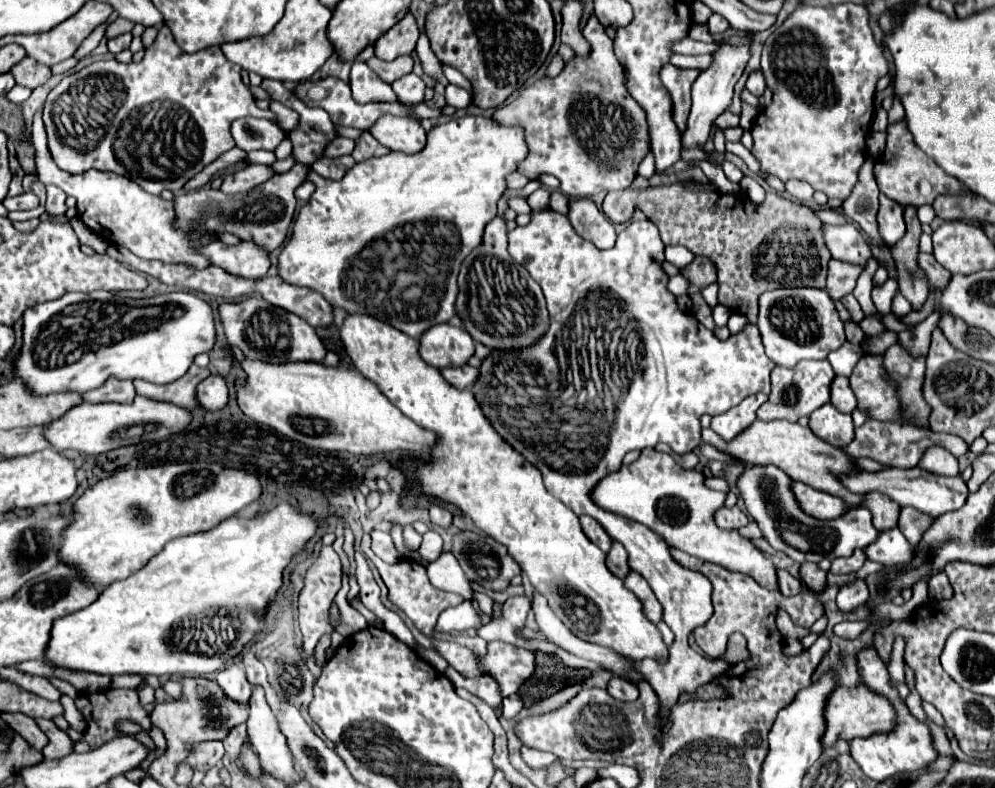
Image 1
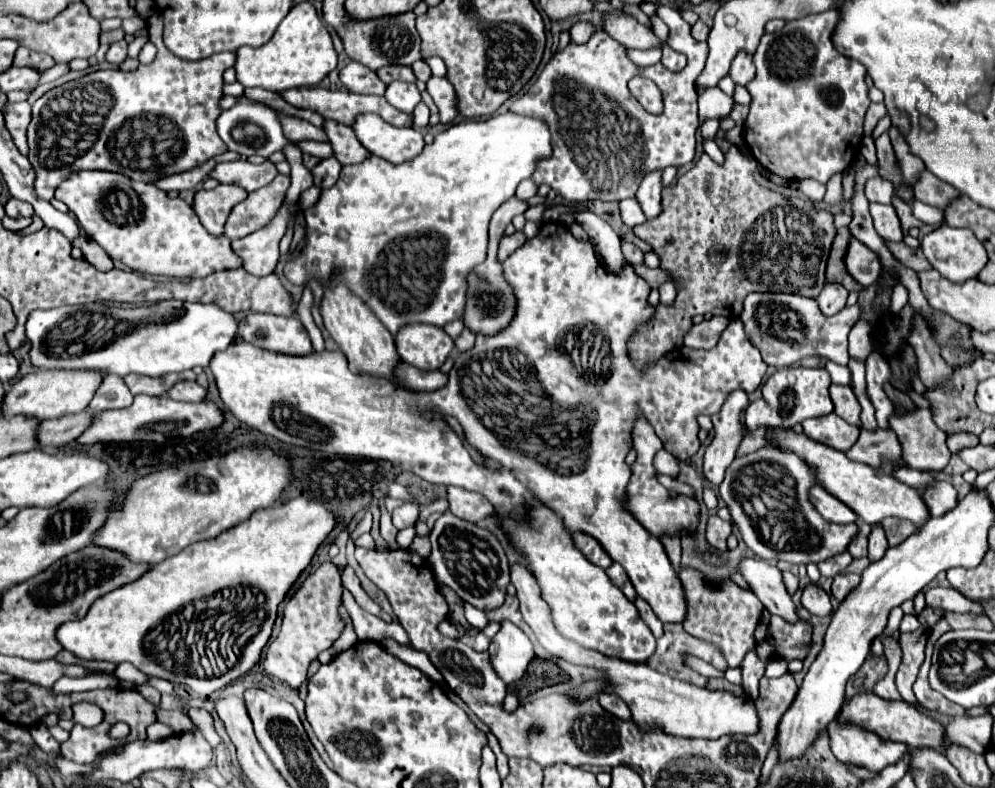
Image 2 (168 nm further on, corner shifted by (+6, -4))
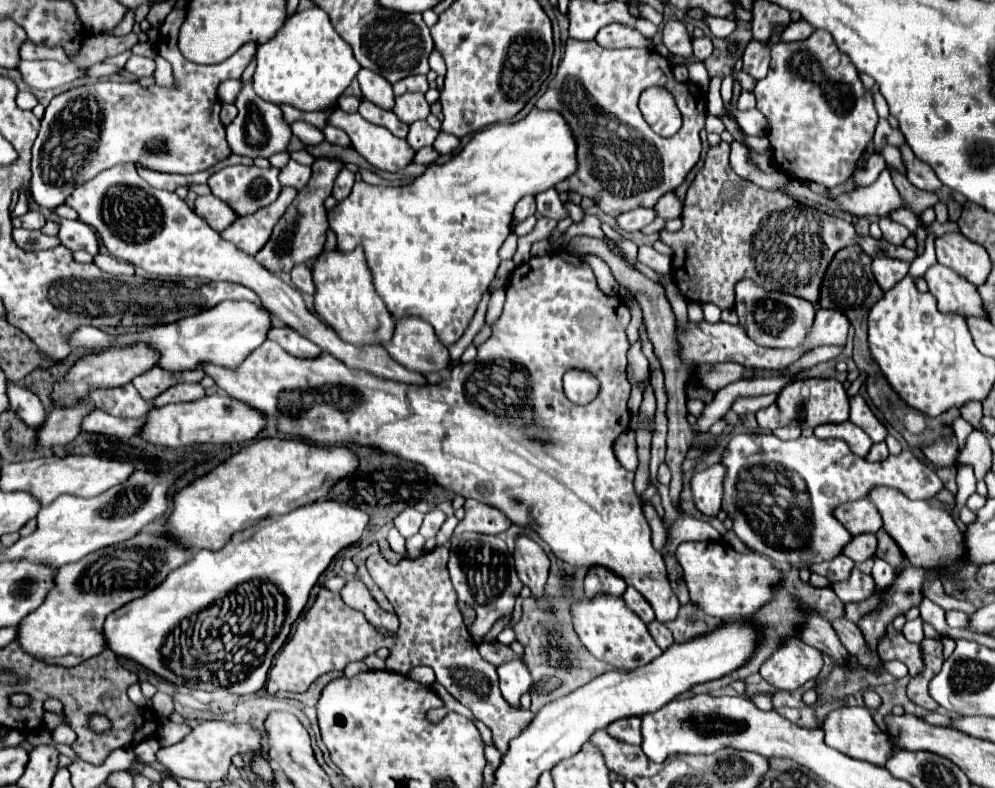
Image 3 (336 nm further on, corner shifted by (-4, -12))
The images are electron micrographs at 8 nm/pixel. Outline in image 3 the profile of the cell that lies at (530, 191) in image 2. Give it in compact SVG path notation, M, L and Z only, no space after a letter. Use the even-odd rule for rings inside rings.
M555 188L545 190L545 192L539 192L535 196L535 202L537 202L537 212L541 216L553 218L553 220L561 220L561 218L567 216L567 210L565 210L563 202L559 200L559 194L557 194Z

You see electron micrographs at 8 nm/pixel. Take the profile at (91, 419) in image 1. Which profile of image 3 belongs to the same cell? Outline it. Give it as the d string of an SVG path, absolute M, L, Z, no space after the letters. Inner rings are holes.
M207 396L195 402L167 404L161 408L151 408L145 416L143 428L137 432L139 438L165 448L189 448L195 444L231 444L253 440L257 432L265 426L265 416L235 402L229 396Z

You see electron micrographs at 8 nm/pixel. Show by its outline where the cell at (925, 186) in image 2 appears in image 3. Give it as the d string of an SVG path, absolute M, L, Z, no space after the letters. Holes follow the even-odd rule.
M907 144L901 146L901 154L903 154L903 162L907 166L907 178L913 186L917 186L919 190L925 190L925 192L937 192L943 186L939 182L939 178L935 176L935 172L931 170L931 166L921 162Z

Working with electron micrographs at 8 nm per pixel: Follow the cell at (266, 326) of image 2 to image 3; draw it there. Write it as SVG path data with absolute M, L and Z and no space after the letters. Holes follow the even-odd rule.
M275 326L267 332L269 340L279 342L279 346L283 346L283 350L287 350L289 354L295 354L297 358L315 358L321 354L319 346L315 346L311 340L299 336L295 330L287 328L287 326Z

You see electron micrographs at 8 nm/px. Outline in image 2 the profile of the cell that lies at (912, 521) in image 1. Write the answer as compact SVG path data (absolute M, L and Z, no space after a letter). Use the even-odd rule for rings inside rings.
M885 518L881 522L881 528L885 530L885 536L887 536L887 542L889 546L897 546L901 544L909 534L917 532L917 528L913 528L909 522L901 522L897 518Z

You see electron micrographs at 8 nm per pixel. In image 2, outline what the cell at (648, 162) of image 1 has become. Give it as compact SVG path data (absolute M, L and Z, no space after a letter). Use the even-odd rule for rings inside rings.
M627 198L627 200L623 200L623 202L619 204L621 220L623 220L623 224L629 226L629 228L633 228L633 226L637 226L637 224L643 224L643 222L647 220L647 218L643 216L641 208L637 208L637 206L639 206L639 204L637 204L635 198Z

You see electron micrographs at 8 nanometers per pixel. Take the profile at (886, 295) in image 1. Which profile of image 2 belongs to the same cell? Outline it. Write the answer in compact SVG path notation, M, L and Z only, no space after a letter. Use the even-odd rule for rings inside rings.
M753 292L745 298L743 302L743 312L739 314L739 320L743 322L743 328L751 340L751 344L755 348L759 348L763 360L769 366L775 368L787 368L793 362L807 358L807 356L825 356L829 360L833 360L835 364L847 366L849 362L849 354L847 354L847 334L853 328L853 324L859 320L859 306L851 306L851 308L843 308L839 314L835 316L823 316L817 302L813 298L803 298L797 294L759 294Z

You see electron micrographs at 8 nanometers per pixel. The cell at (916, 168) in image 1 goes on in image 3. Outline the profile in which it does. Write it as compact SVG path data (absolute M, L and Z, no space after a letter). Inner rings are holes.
M881 120L881 122L877 124L873 141L875 144L875 150L878 153L881 148L883 148L883 146L887 146L887 144L889 144L889 146L901 146L901 144L905 144L903 134L901 134L899 130L891 128L885 120Z

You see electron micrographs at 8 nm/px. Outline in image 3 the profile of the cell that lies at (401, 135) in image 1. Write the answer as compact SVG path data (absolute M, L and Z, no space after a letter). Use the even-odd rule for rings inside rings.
M335 108L329 116L329 124L345 130L353 148L375 168L397 172L413 162L415 150L407 140L395 138L387 128L371 124L359 114L347 114L341 108Z

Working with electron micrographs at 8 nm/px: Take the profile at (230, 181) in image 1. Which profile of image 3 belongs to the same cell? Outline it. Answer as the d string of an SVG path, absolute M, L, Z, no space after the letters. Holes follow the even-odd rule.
M213 194L211 196L199 196L195 200L195 214L201 216L203 220L207 220L207 224L217 232L223 232L225 228L229 228L237 218L235 210L229 208L219 198L215 198Z

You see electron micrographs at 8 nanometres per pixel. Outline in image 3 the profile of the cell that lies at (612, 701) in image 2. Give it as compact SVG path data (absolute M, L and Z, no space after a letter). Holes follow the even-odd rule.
M629 716L607 726L607 732L627 744L641 744L641 718Z

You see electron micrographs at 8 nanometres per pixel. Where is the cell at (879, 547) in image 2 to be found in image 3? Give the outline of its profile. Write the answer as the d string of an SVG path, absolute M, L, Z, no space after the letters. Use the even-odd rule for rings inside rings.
M875 558L875 566L873 566L871 576L873 576L875 584L877 584L877 590L881 592L891 584L891 578L895 578L895 566L885 562L883 558Z

